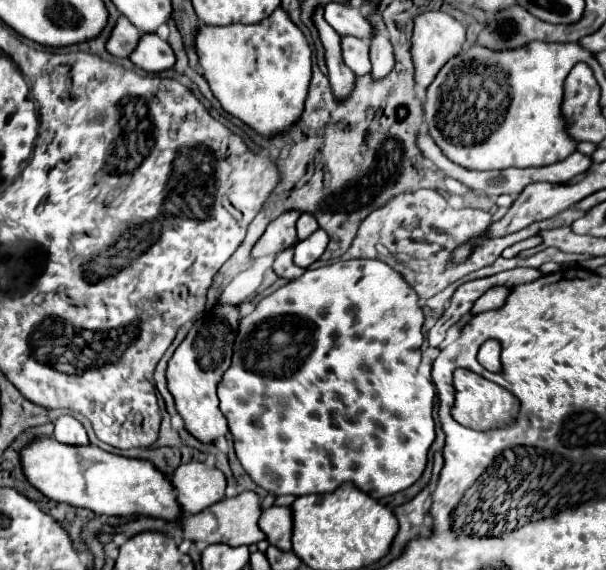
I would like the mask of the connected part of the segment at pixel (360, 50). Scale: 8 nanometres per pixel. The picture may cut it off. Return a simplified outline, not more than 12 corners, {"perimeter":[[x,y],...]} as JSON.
{"perimeter":[[341,37],[343,61],[355,75],[371,71],[369,45]]}

